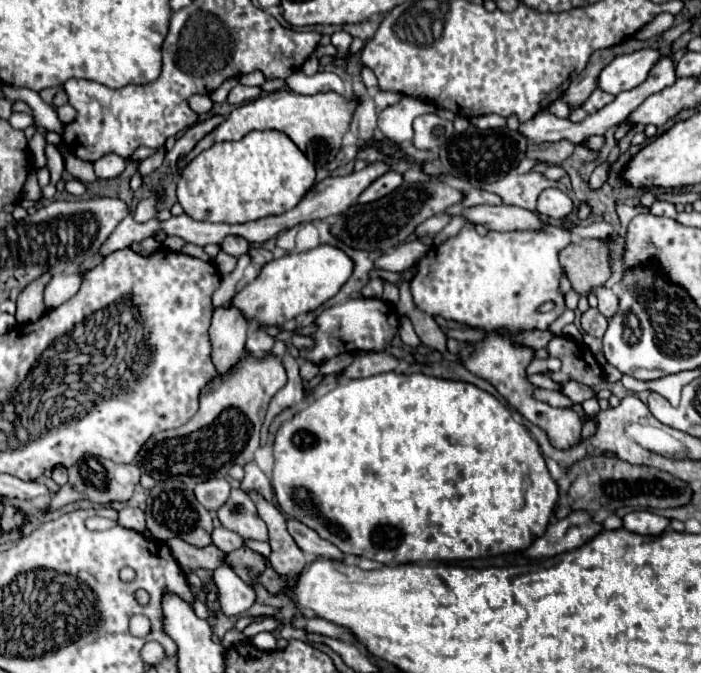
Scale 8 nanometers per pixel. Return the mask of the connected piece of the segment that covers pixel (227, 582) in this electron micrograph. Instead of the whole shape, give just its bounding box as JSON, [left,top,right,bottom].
[214,567,256,615]

